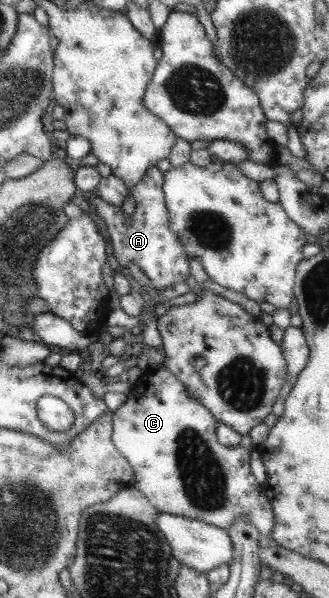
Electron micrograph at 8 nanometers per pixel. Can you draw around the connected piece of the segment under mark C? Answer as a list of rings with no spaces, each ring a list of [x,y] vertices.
[[[163,365],[153,371],[143,372],[140,379],[141,383],[136,390],[137,401],[122,397],[112,402],[111,442],[133,472],[132,488],[139,490],[156,511],[196,519],[227,533],[234,521],[244,517],[259,536],[269,540],[269,547],[277,548],[271,539],[274,524],[271,504],[264,496],[263,485],[259,485],[250,473],[250,450],[240,446],[227,448],[220,445],[216,437],[217,423],[211,413],[194,401],[181,381]]]

